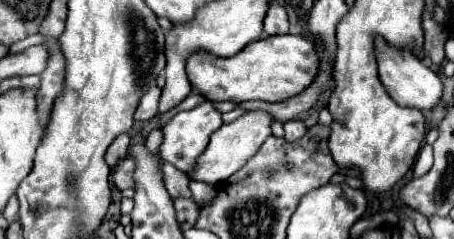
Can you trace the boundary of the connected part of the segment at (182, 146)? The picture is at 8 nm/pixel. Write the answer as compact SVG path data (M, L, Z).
M204 101L200 105L196 105L190 111L180 111L176 113L170 123L166 125L166 133L164 133L164 141L160 145L160 155L166 163L172 163L174 167L178 167L184 173L192 173L196 169L196 159L202 155L202 151L208 145L210 135L222 125L222 113L210 103Z

